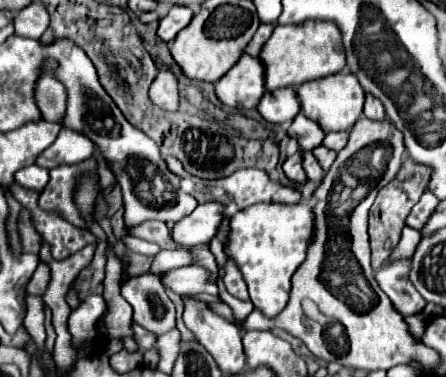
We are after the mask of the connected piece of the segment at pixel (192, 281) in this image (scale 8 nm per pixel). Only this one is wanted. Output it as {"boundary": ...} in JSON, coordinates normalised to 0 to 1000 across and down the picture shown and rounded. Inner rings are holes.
{"boundary":[[[401,708],[388,719],[374,719],[361,729],[365,756],[383,767],[397,782],[437,782],[442,777],[469,777],[478,788],[491,788],[487,756],[464,756],[464,729],[451,708]]]}

